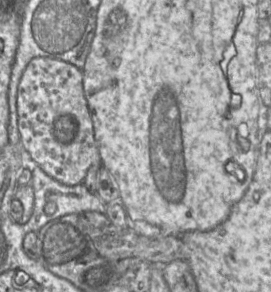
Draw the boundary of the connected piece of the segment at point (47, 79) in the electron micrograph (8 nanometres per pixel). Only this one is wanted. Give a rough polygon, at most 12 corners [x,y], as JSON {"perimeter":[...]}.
{"perimeter":[[31,59],[19,82],[25,151],[78,185],[101,164],[83,70]]}

